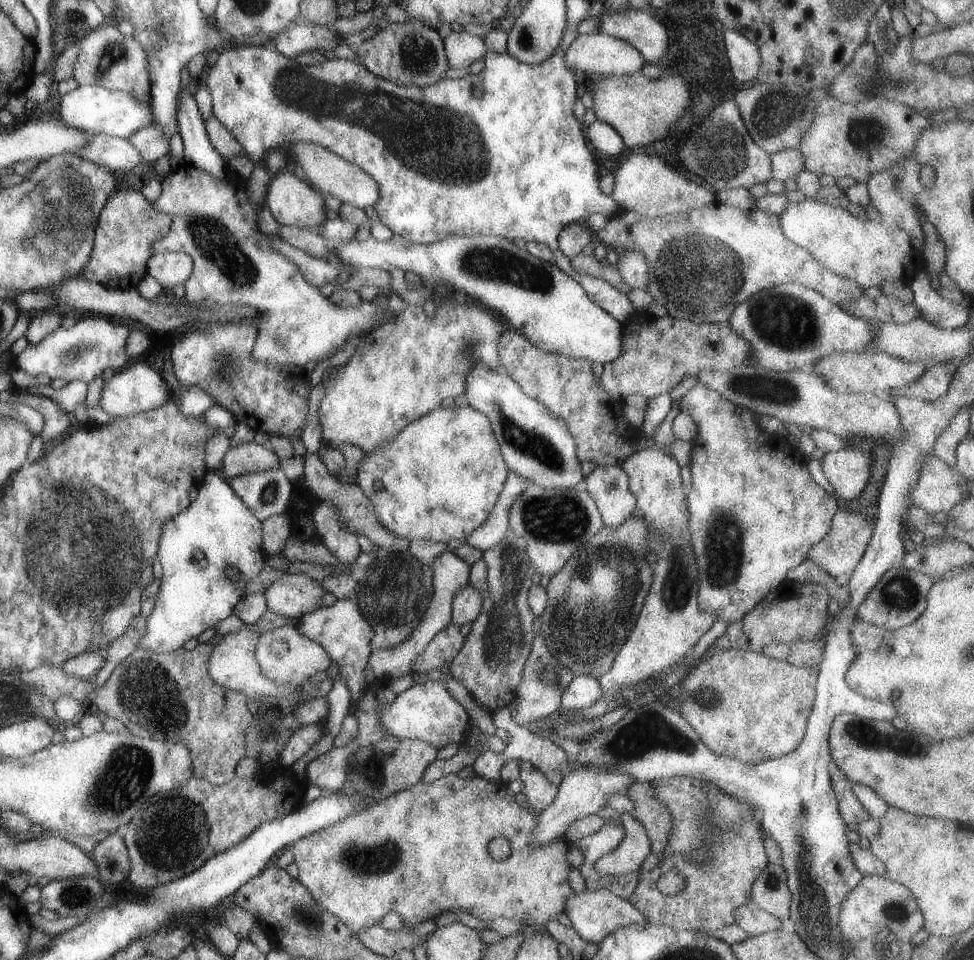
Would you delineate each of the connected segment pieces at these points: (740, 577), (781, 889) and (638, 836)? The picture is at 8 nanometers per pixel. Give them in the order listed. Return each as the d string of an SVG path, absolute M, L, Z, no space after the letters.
M700 382L687 392L679 406L681 412L689 414L697 424L695 442L698 444L698 448L692 450L692 456L687 465L691 472L692 488L686 493L685 505L689 517L687 520L688 534L691 535L689 542L693 548L699 578L698 606L701 611L716 613L718 619L733 623L742 620L766 596L772 596L786 586L786 575L789 570L806 560L809 550L821 538L824 538L824 535L830 530L831 520L838 512L838 507L842 502L834 494L829 494L812 480L807 469L808 459L797 447L790 445L782 435L767 433L759 427L759 415L755 412L743 406L736 406L718 392L706 388Z
M767 863L751 888L750 906L777 916L788 918L792 895L787 885L787 874L778 863Z
M628 812L616 814L612 818L618 818L621 821L625 835L623 841L609 855L604 855L595 862L595 869L602 875L630 874L640 870L644 859L651 853L650 837L646 829L643 829L638 820Z

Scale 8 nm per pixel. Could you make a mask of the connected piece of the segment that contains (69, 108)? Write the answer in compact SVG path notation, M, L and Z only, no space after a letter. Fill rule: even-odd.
M78 85L61 96L60 116L62 122L92 135L104 133L108 136L126 139L139 128L156 124L153 122L151 107L135 98L128 91L113 91L96 85Z

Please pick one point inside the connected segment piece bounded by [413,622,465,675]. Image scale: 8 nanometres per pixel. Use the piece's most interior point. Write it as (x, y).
(447, 643)

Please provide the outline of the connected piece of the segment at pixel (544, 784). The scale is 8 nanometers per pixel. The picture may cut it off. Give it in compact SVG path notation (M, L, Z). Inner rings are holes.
M516 760L519 778L522 780L526 806L542 812L556 798L559 786L546 780L543 774L529 760Z

